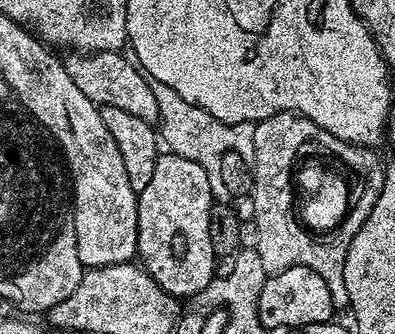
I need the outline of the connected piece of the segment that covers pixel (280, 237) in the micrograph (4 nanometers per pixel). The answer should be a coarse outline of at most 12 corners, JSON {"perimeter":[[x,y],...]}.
{"perimeter":[[279,112],[253,130],[253,246],[268,274],[309,266],[336,309],[343,265],[295,228],[291,167],[312,120]]}

